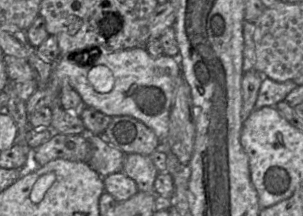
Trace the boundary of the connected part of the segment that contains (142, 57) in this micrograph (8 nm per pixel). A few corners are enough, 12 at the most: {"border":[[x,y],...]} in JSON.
{"border":[[145,47],[60,56],[30,115],[70,85],[86,106],[127,115],[165,152],[178,57]]}

